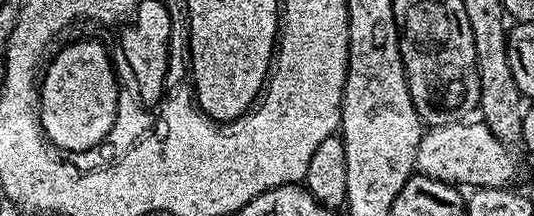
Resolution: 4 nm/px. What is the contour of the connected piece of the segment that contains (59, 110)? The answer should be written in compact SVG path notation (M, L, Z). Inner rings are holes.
M93 39L71 43L54 57L39 83L38 120L42 132L62 152L94 150L107 138L118 99L112 56Z

